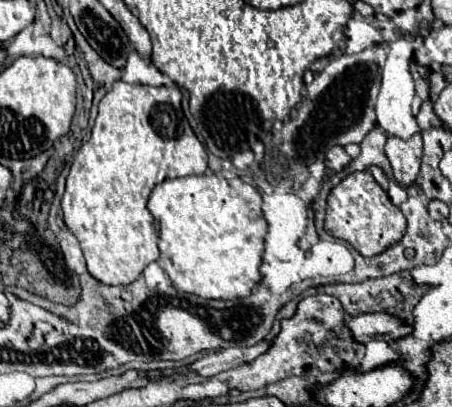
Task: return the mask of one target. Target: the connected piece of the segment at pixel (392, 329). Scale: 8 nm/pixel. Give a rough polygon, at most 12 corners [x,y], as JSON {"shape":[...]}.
{"shape":[[386,313],[344,319],[356,343],[394,341],[412,329]]}

